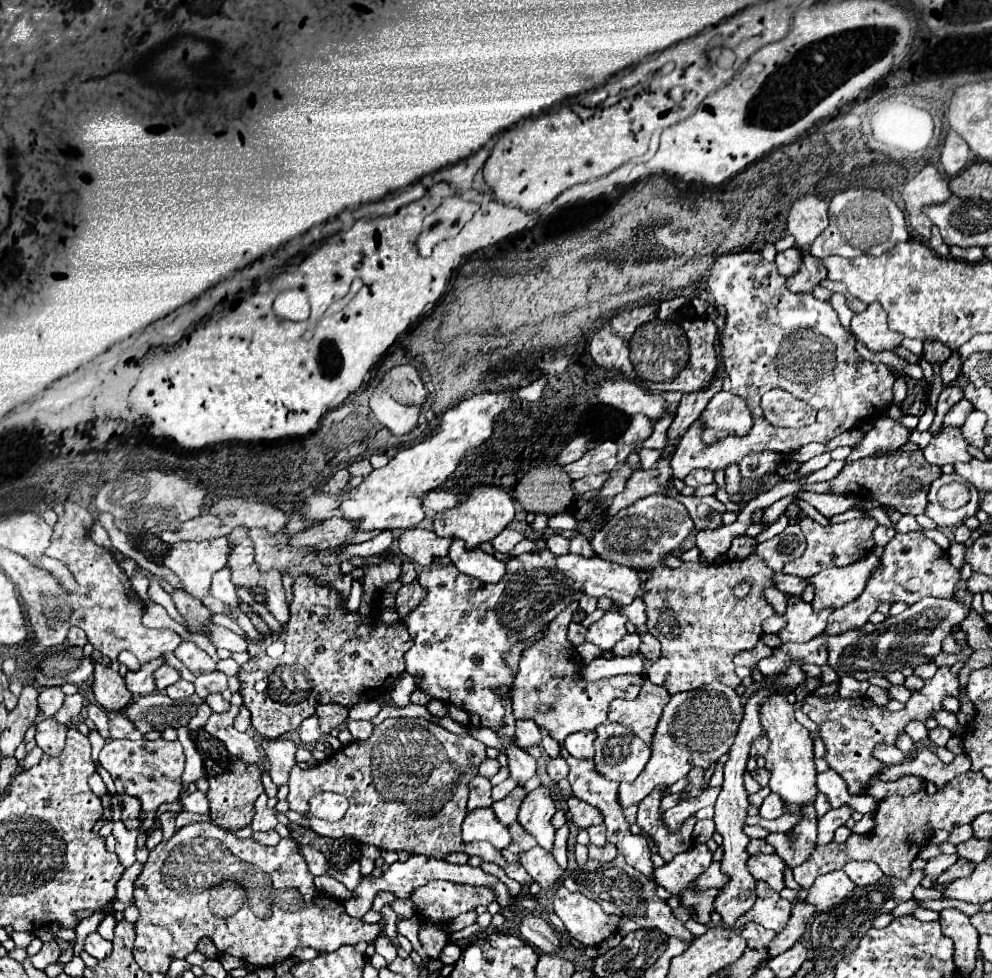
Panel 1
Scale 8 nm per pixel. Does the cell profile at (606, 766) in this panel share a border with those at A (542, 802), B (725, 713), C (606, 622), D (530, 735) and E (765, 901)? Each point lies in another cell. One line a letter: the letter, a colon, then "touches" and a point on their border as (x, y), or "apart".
A: apart
B: touches (642, 769)
C: apart
D: apart
E: apart

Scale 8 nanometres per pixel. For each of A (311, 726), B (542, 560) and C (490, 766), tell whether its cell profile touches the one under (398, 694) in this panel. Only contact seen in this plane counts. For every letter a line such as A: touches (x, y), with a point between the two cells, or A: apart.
A: apart
B: touches (410, 674)
C: apart

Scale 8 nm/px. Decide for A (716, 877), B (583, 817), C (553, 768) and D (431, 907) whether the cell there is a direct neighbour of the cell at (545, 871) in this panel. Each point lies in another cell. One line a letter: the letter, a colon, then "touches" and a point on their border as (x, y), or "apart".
A: apart
B: apart
C: apart
D: apart

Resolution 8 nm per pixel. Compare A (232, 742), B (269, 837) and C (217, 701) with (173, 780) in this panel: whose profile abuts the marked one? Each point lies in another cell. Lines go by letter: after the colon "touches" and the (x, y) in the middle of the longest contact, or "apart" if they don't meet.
A: apart
B: apart
C: apart

